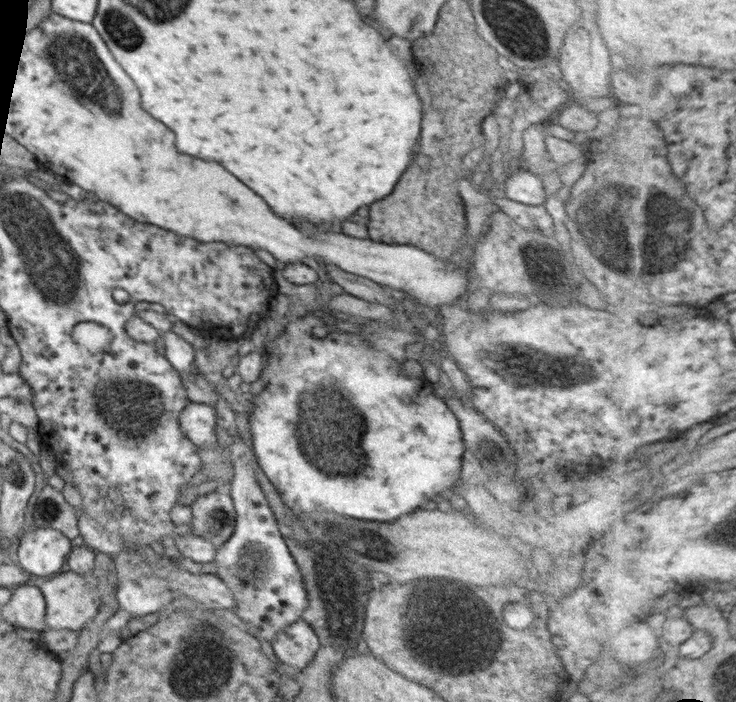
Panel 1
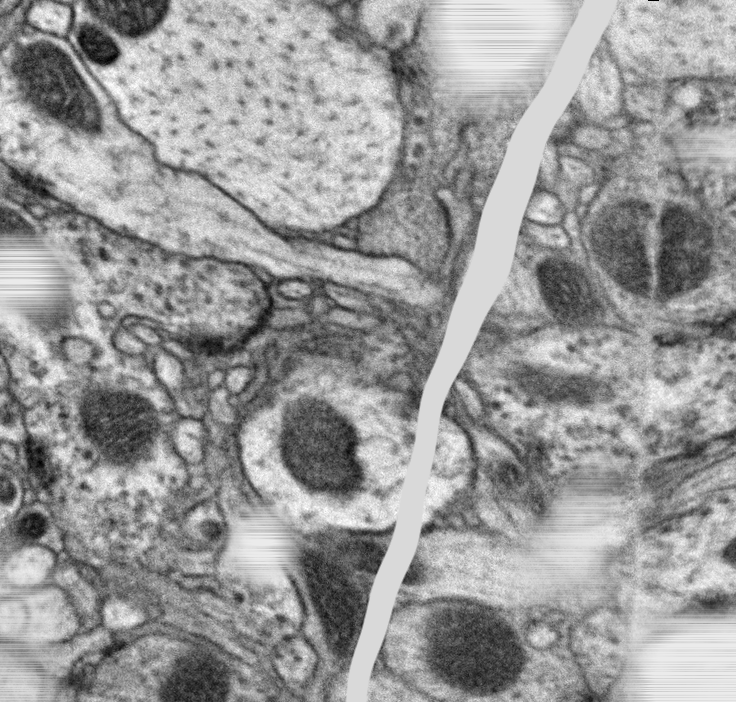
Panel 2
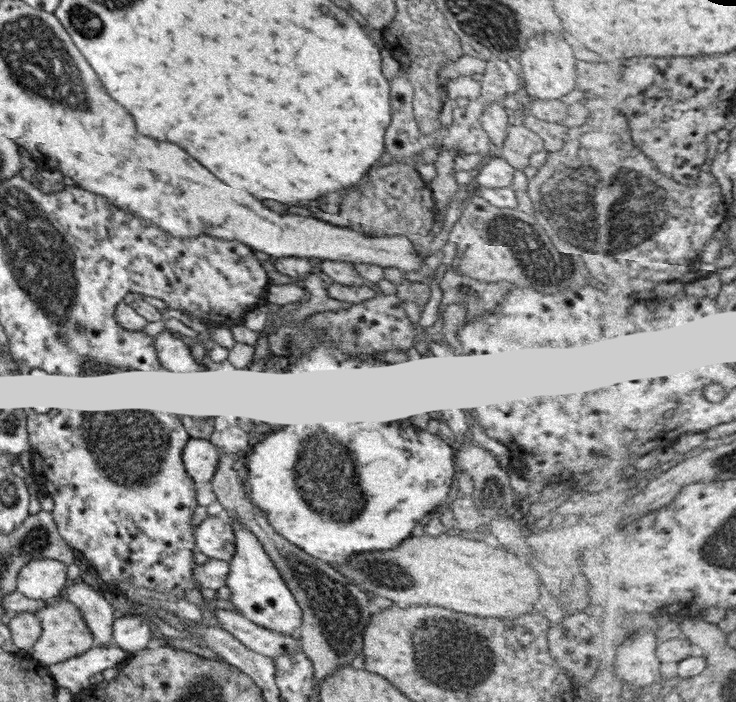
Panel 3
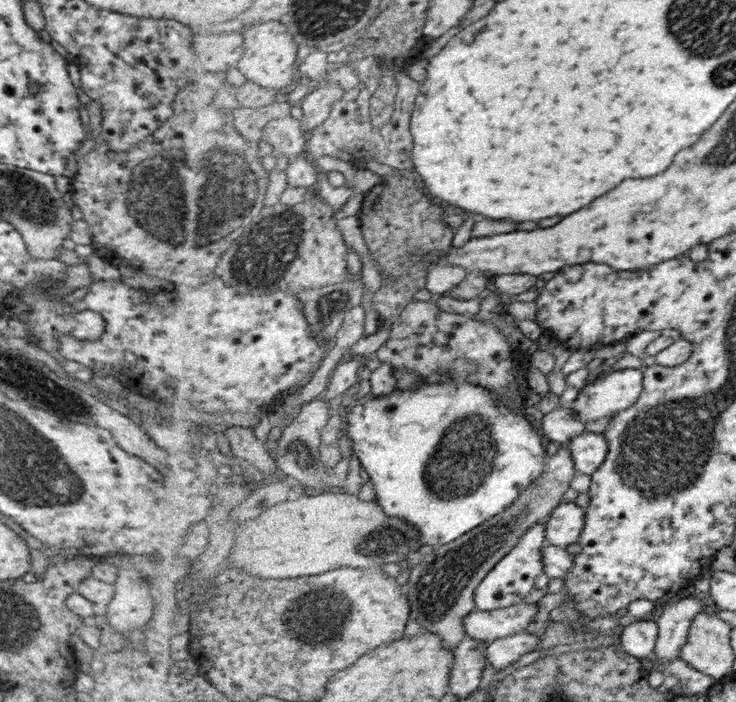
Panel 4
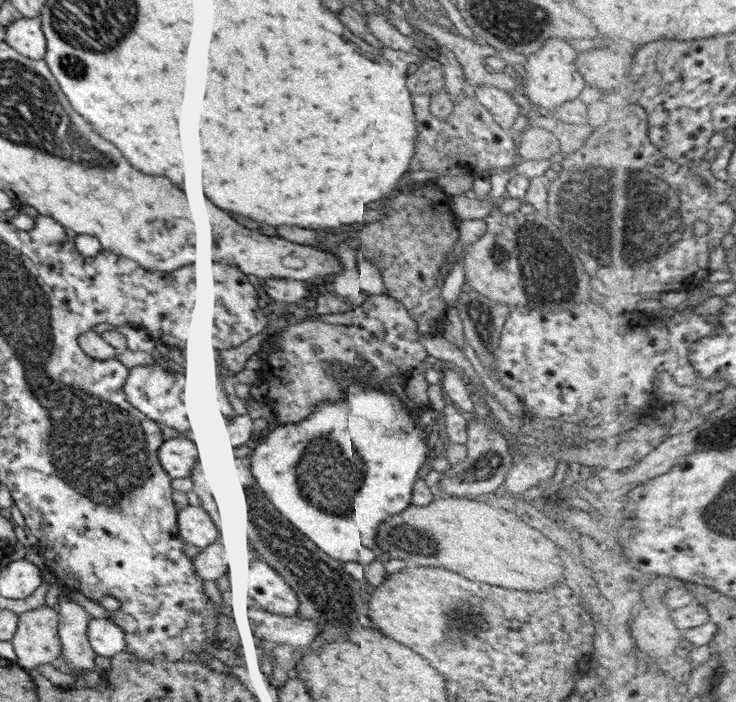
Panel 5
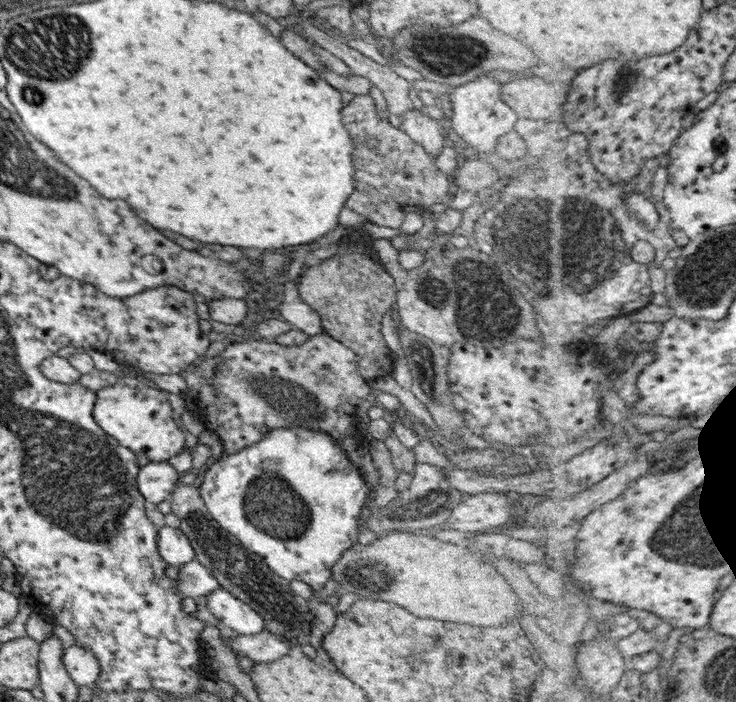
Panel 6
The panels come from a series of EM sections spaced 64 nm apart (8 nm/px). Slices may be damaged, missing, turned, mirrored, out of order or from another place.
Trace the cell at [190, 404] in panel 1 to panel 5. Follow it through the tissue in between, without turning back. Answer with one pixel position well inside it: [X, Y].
[177, 456]

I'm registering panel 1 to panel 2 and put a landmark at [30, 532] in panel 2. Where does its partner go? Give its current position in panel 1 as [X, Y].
[44, 517]

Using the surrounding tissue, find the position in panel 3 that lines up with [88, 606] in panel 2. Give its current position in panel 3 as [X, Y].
[100, 620]

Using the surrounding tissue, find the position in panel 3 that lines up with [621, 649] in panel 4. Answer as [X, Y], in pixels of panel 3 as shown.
[148, 649]

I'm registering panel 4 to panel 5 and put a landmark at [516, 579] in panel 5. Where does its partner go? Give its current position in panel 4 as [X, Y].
[269, 570]

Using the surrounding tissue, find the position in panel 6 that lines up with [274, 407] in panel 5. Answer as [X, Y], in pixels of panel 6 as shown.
[216, 431]

